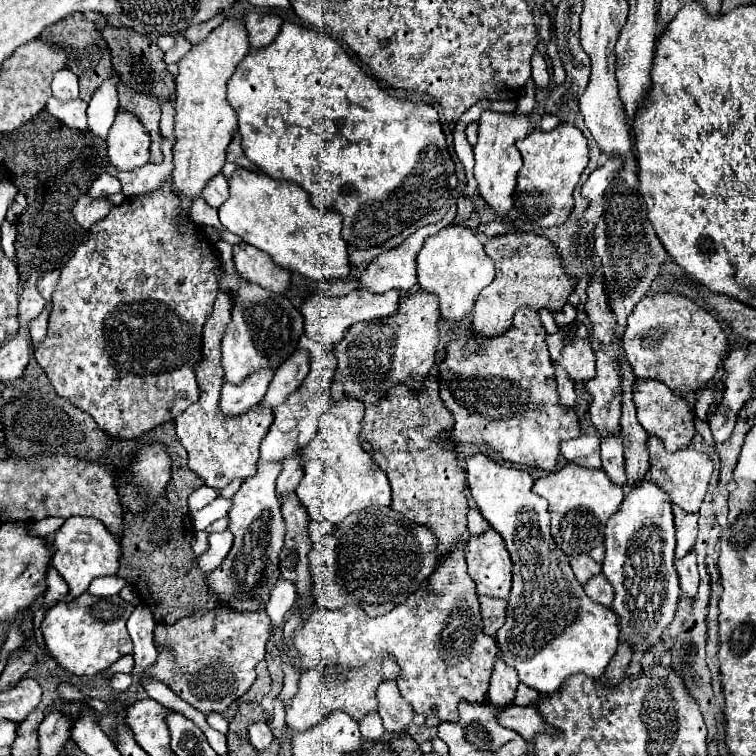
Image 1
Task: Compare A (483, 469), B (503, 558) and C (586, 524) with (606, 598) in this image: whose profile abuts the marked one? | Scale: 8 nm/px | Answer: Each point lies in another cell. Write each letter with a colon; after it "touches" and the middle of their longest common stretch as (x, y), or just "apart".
A: touches (592, 599)
B: apart
C: apart

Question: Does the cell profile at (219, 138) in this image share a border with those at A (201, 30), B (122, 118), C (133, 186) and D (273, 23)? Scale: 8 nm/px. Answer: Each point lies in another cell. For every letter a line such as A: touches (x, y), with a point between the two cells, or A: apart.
A: touches (210, 31)
B: apart
C: touches (172, 164)
D: touches (247, 33)

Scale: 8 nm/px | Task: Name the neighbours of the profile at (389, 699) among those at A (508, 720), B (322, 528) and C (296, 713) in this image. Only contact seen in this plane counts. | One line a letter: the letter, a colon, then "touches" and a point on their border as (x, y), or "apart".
A: apart
B: apart
C: touches (376, 691)

